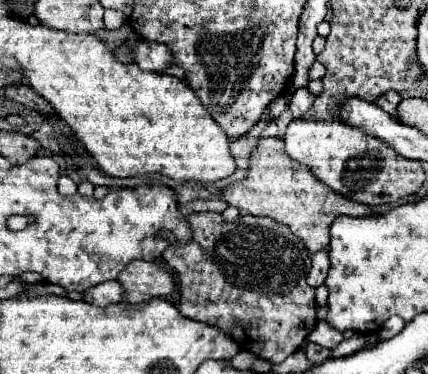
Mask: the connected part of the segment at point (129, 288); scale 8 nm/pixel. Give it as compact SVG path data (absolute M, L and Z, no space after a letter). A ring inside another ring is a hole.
M134 260L116 278L124 288L124 300L132 304L146 302L150 298L166 298L174 292L174 278L154 262Z

